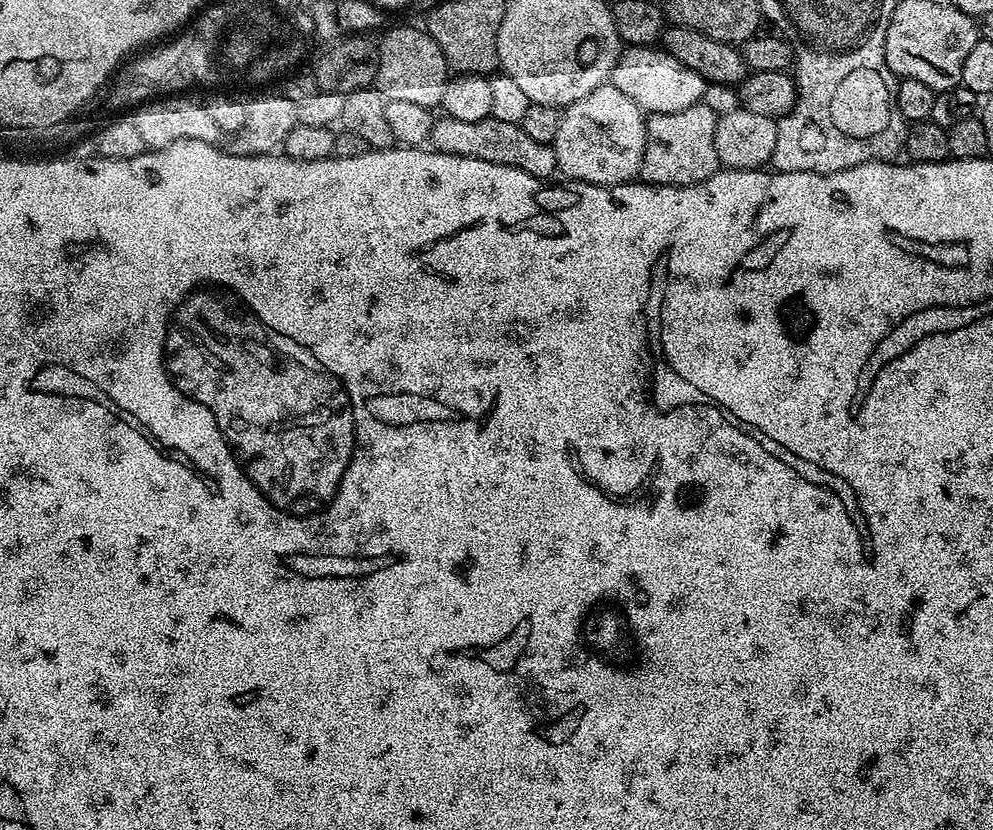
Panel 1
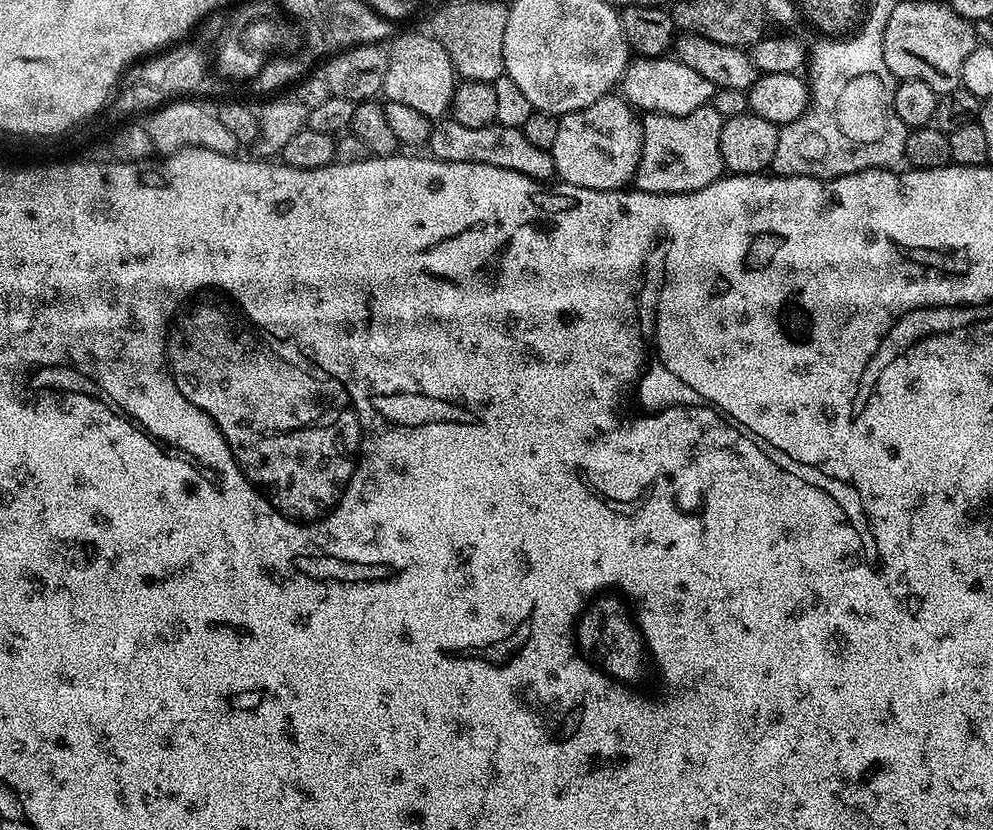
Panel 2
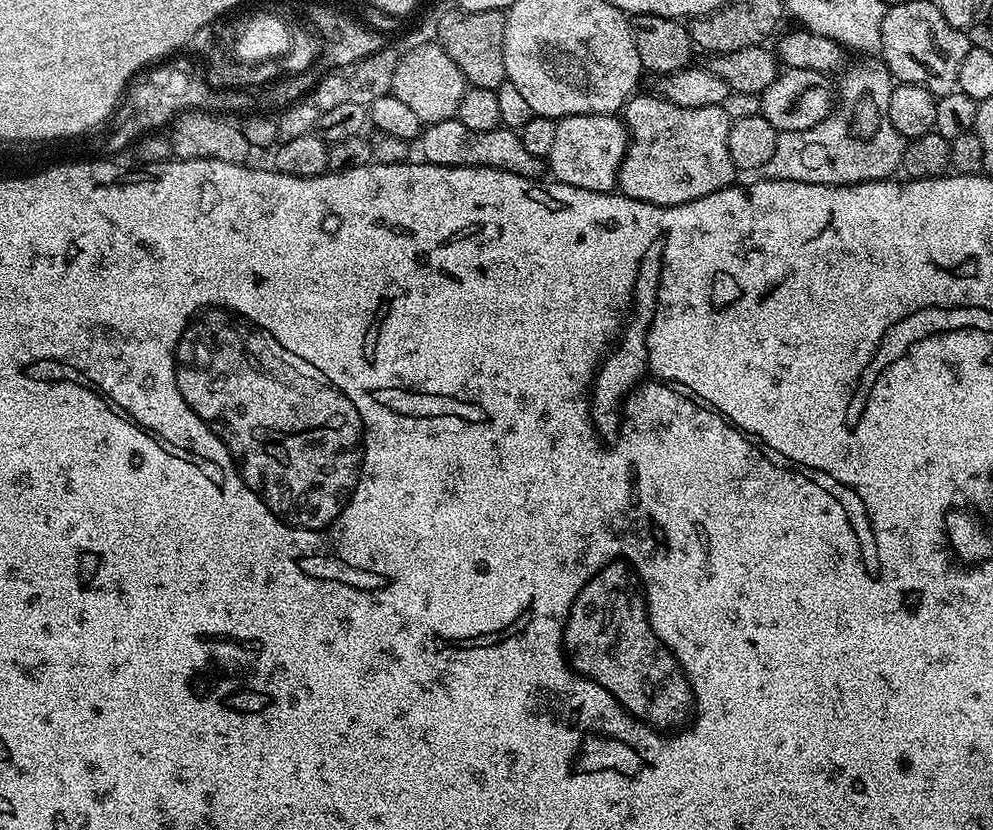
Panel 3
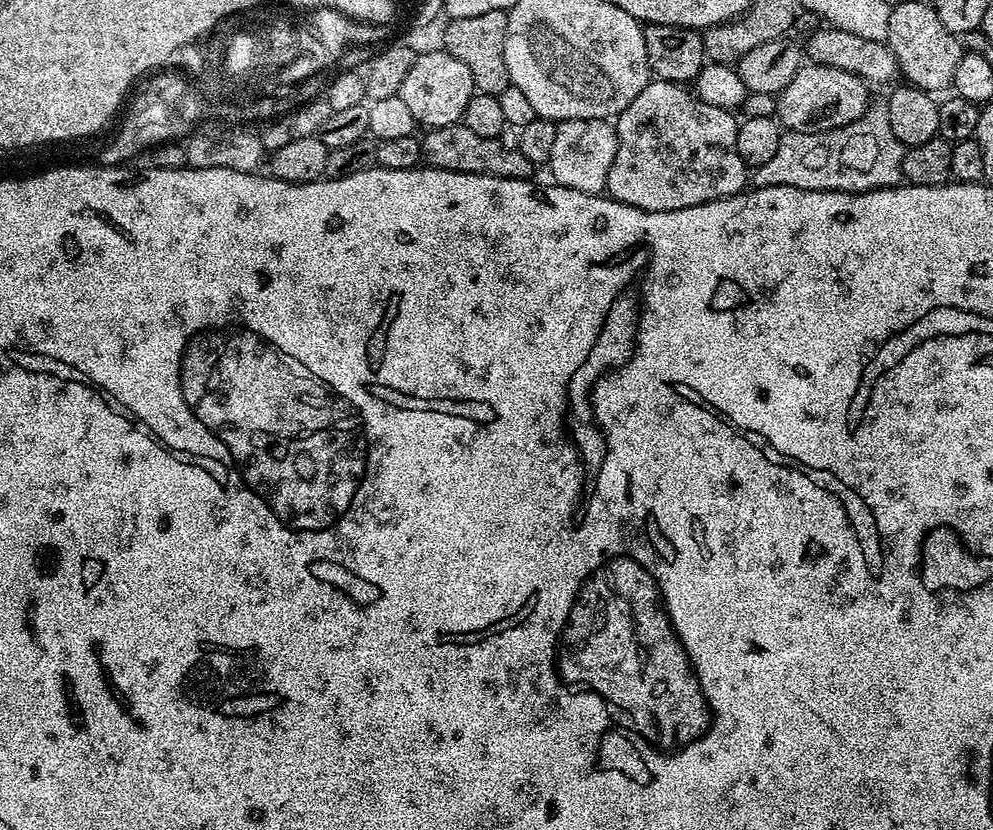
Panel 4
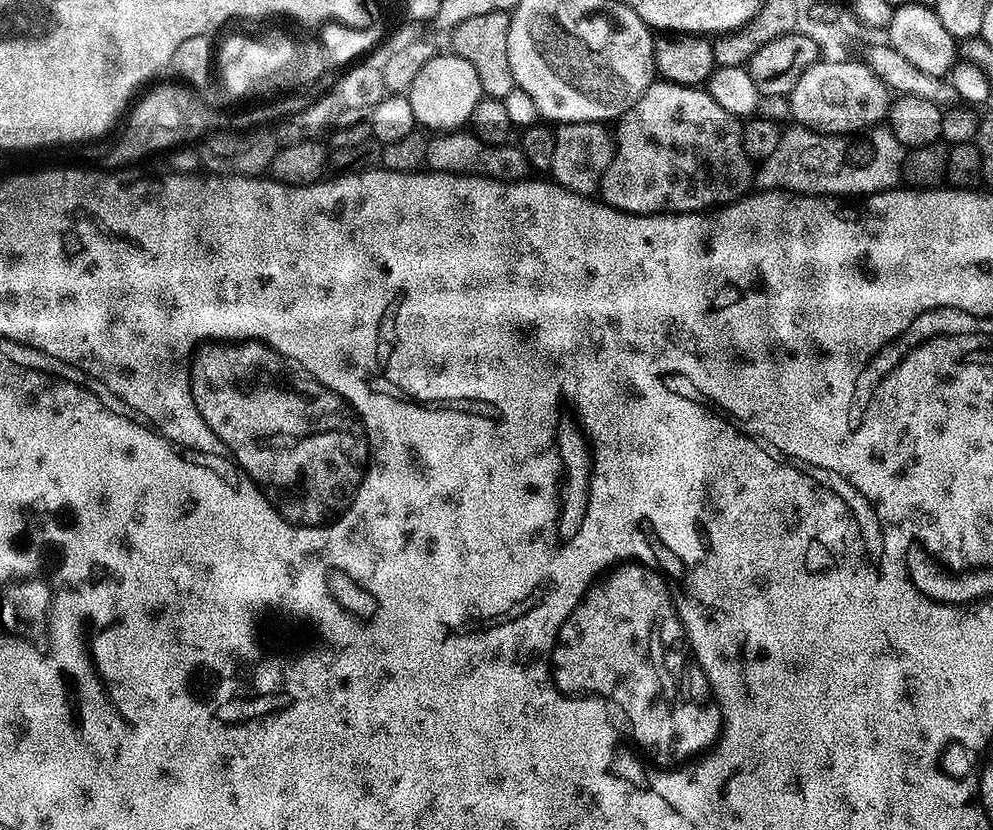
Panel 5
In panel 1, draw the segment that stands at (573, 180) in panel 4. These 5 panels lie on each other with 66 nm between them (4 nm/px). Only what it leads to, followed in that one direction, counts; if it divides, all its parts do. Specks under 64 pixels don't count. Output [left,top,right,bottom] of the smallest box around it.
[554,82,646,184]

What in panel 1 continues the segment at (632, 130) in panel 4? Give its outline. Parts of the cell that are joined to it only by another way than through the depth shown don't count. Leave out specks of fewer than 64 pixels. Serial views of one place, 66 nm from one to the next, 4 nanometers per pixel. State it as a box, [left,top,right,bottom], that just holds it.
[639,102,721,184]

